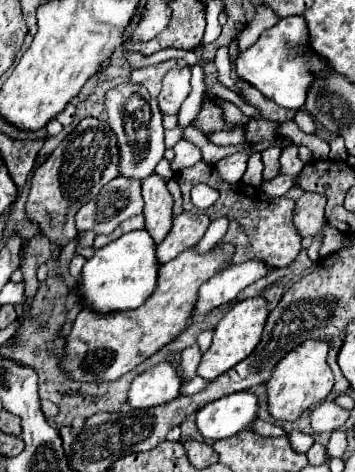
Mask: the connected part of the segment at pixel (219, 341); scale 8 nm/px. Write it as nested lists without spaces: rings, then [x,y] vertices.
[[[252,297],[252,299],[238,301],[214,327],[212,345],[202,355],[198,375],[212,381],[218,375],[226,373],[228,369],[232,369],[234,365],[238,365],[240,361],[244,361],[260,343],[260,337],[262,337],[262,331],[264,331],[264,325],[266,325],[266,317],[268,317],[268,301],[264,297]]]

